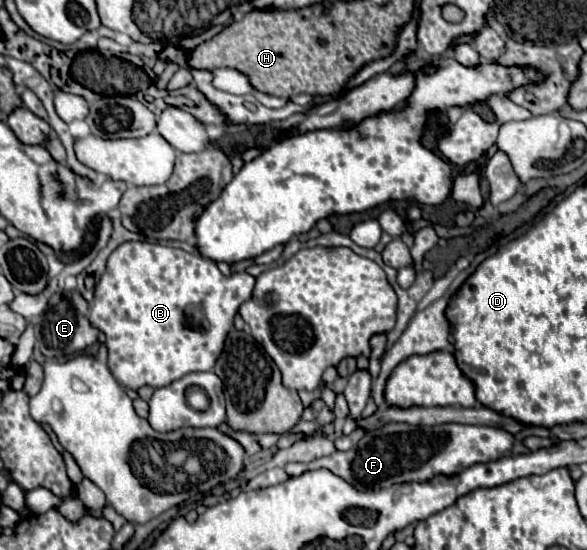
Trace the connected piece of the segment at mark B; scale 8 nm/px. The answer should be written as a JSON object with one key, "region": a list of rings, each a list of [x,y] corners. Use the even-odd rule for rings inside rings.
{"region":[[[126,241],[122,243],[120,247],[116,247],[112,251],[112,255],[108,257],[108,263],[106,263],[106,271],[102,273],[100,281],[96,283],[96,289],[94,289],[94,301],[90,305],[90,325],[96,327],[100,333],[106,335],[106,347],[108,347],[108,369],[112,373],[112,377],[118,381],[120,387],[124,389],[132,389],[132,391],[138,391],[140,387],[148,385],[148,387],[166,387],[174,381],[178,381],[180,377],[188,375],[188,373],[194,373],[194,371],[210,371],[218,359],[218,355],[222,353],[222,347],[224,347],[224,341],[226,341],[226,335],[230,333],[230,329],[234,327],[234,315],[238,313],[240,305],[250,299],[252,291],[254,291],[254,283],[256,279],[248,273],[232,273],[232,275],[222,275],[218,265],[202,255],[194,255],[194,253],[186,253],[182,249],[172,249],[172,247],[166,247],[166,245],[158,245],[158,243],[146,243],[146,241]]]}

